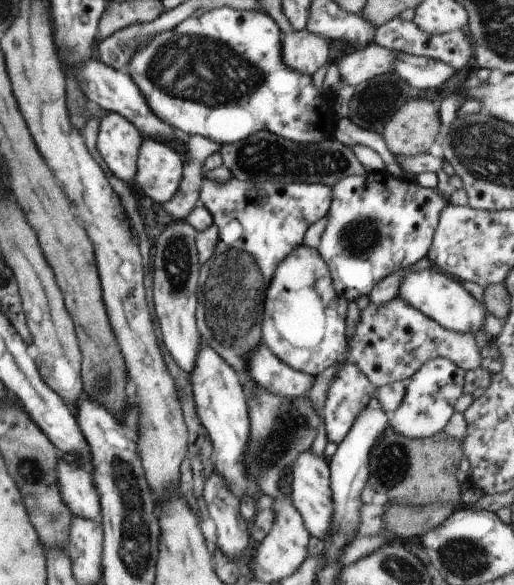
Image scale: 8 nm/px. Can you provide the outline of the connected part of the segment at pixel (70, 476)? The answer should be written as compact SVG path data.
M59 458L57 461L57 485L60 486L61 497L72 514L81 520L100 523L100 496L90 475L85 468L71 465L65 459Z

